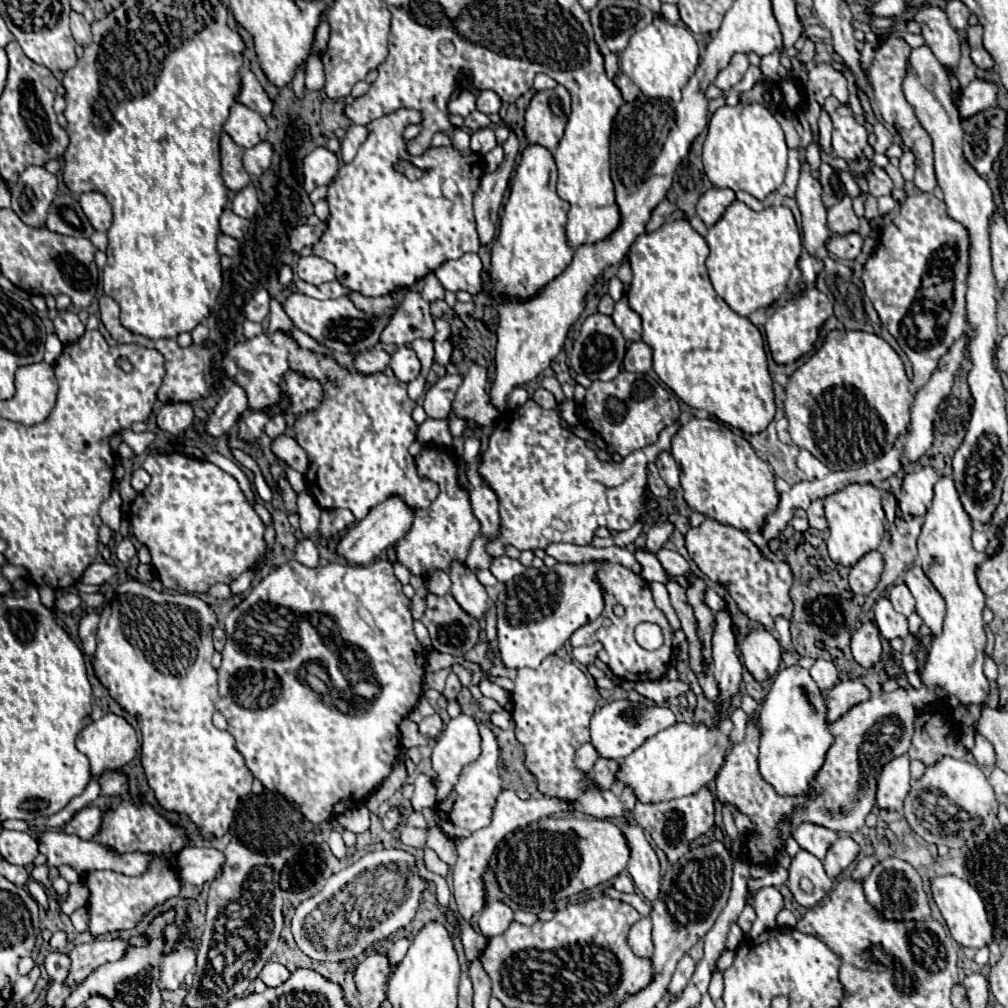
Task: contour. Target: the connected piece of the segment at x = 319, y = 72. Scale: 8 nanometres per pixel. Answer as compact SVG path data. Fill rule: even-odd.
M311 55L307 61L307 69L305 69L305 87L307 89L315 89L321 91L325 85L325 75L323 75L323 63L319 55Z

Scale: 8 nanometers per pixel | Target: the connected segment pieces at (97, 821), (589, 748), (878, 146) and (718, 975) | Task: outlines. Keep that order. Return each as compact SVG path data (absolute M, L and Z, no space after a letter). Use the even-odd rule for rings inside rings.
M89 805L71 817L65 831L75 833L81 839L93 839L101 829L101 821L103 821L103 811L95 805Z
M591 743L583 745L583 747L577 749L577 753L575 753L575 765L577 765L581 771L591 771L597 759L599 759L597 749L595 749Z
M877 123L877 125L873 127L873 133L875 133L875 137L877 137L877 141L875 141L875 145L873 145L875 153L885 153L885 151L893 145L893 135L891 135L881 123Z
M717 967L713 969L713 977L709 983L709 995L713 1001L717 1001L723 995L723 971L719 971Z

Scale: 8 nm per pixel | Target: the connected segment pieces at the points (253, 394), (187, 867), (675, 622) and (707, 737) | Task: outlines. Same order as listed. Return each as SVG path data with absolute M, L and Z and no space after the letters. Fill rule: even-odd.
M263 331L259 337L235 345L223 359L223 373L243 385L249 407L259 409L241 417L239 435L245 441L261 437L269 421L269 413L261 409L261 403L263 399L281 397L283 389L283 399L289 401L289 407L281 407L279 411L299 415L293 425L295 441L309 453L311 465L305 481L321 509L351 509L355 519L361 521L371 507L377 507L393 495L413 509L425 509L437 497L437 483L423 481L417 475L413 457L407 451L417 433L417 423L411 417L415 401L409 399L407 385L395 375L349 373L333 359L301 349L285 331L275 335ZM321 381L325 385L325 397Z
M183 847L173 863L183 885L203 885L215 879L225 863L225 855L211 847Z
M649 583L649 587L651 587L651 591L653 591L655 605L663 611L673 630L676 631L677 629L680 629L680 620L671 605L670 596L665 585L661 585L661 583Z
M731 719L719 721L715 727L691 727L687 723L677 723L669 729L663 729L621 761L615 779L623 787L629 787L641 803L659 803L683 795L693 795L715 779L729 749L731 729Z

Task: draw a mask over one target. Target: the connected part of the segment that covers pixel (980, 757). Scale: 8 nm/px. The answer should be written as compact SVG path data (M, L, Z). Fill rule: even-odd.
M977 735L977 739L975 739L975 747L971 749L971 753L973 753L977 765L983 767L983 769L993 767L995 761L997 761L995 751L993 751L993 745L991 745L983 735Z

